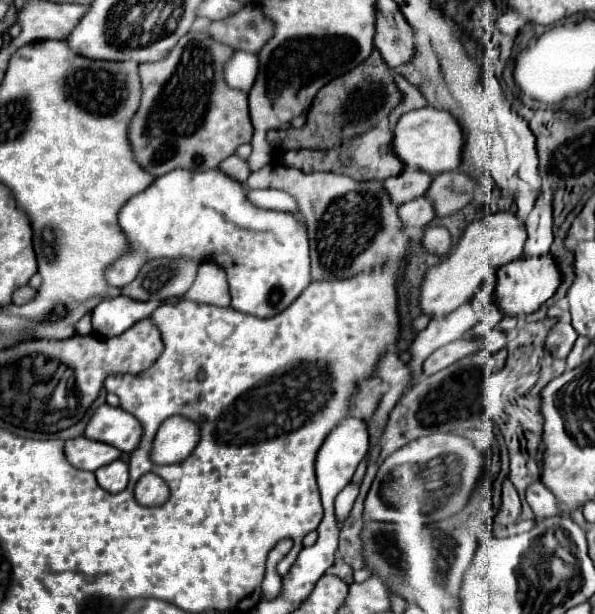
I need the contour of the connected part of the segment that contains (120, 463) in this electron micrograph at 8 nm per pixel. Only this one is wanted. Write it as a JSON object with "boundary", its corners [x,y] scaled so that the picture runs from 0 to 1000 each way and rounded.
{"boundary":[[[198,748],[185,757],[168,761],[158,774],[165,780],[165,790],[182,803],[202,803],[215,790],[215,754],[208,748]]]}

